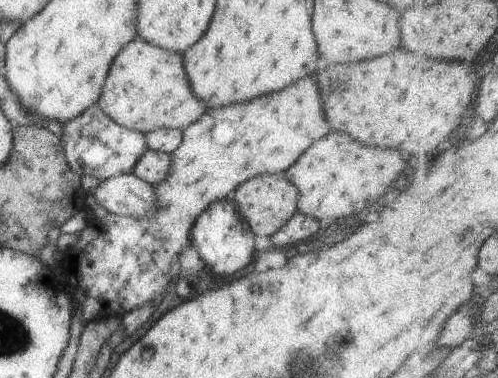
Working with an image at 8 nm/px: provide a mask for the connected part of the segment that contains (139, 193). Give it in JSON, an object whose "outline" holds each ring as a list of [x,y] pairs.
{"outline":[[[130,172],[102,180],[90,193],[108,214],[142,217],[155,212],[153,187]]]}

